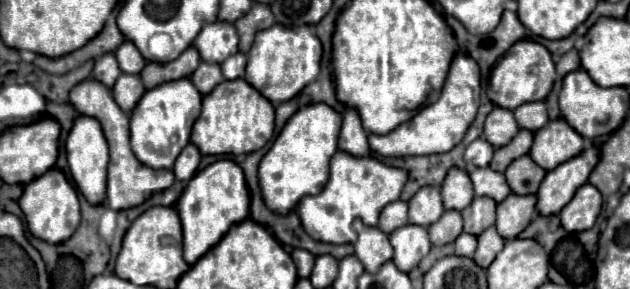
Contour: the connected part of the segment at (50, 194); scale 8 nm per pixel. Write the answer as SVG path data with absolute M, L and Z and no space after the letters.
M58 168L48 170L44 176L38 176L36 180L32 180L24 186L24 194L20 198L20 208L26 216L30 232L36 238L42 238L50 244L60 244L60 242L68 240L80 224L78 192Z

